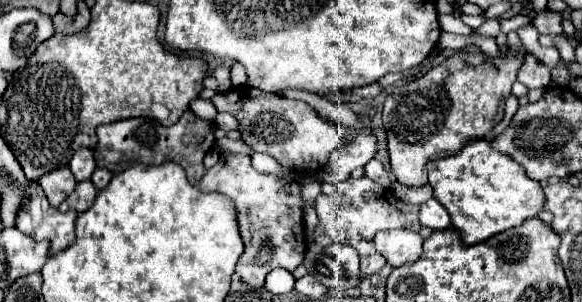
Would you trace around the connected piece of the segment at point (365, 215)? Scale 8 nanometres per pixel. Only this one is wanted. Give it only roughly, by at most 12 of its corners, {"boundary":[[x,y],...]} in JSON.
{"boundary":[[347,178],[329,196],[333,240],[351,244],[361,278],[387,260],[373,238],[389,228],[419,230],[419,206],[393,204],[389,188]]}

